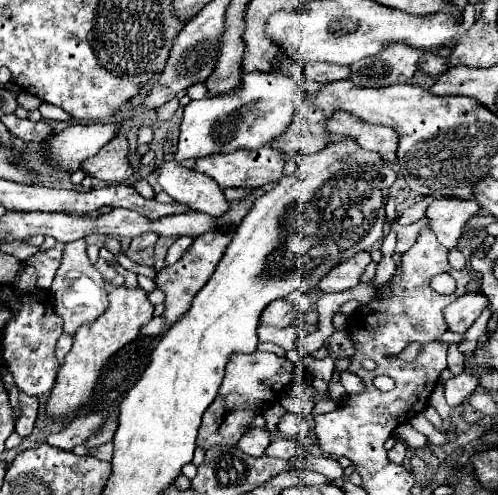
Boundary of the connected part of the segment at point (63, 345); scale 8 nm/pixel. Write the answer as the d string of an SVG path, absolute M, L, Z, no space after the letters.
M60 335L60 339L58 339L58 345L56 345L56 357L58 357L58 361L62 363L62 359L64 359L64 355L70 351L70 347L72 347L72 335Z

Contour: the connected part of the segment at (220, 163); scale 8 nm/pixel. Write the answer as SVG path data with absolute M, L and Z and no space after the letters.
M262 147L256 151L236 151L230 155L210 155L204 159L196 159L196 171L208 175L210 179L214 179L218 183L220 189L226 187L264 187L270 181L280 181L282 173L280 173L280 165L284 163L284 155L272 147Z

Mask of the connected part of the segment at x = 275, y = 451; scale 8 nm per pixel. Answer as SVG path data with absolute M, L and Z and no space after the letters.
M274 439L268 449L266 449L266 455L268 457L280 457L280 459L292 459L296 457L298 453L298 447L296 447L296 441L292 439Z

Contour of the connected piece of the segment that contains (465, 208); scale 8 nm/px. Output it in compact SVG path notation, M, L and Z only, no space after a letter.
M436 199L426 209L426 229L438 237L438 241L452 249L458 245L462 229L470 217L480 211L476 201L460 201L460 199Z

